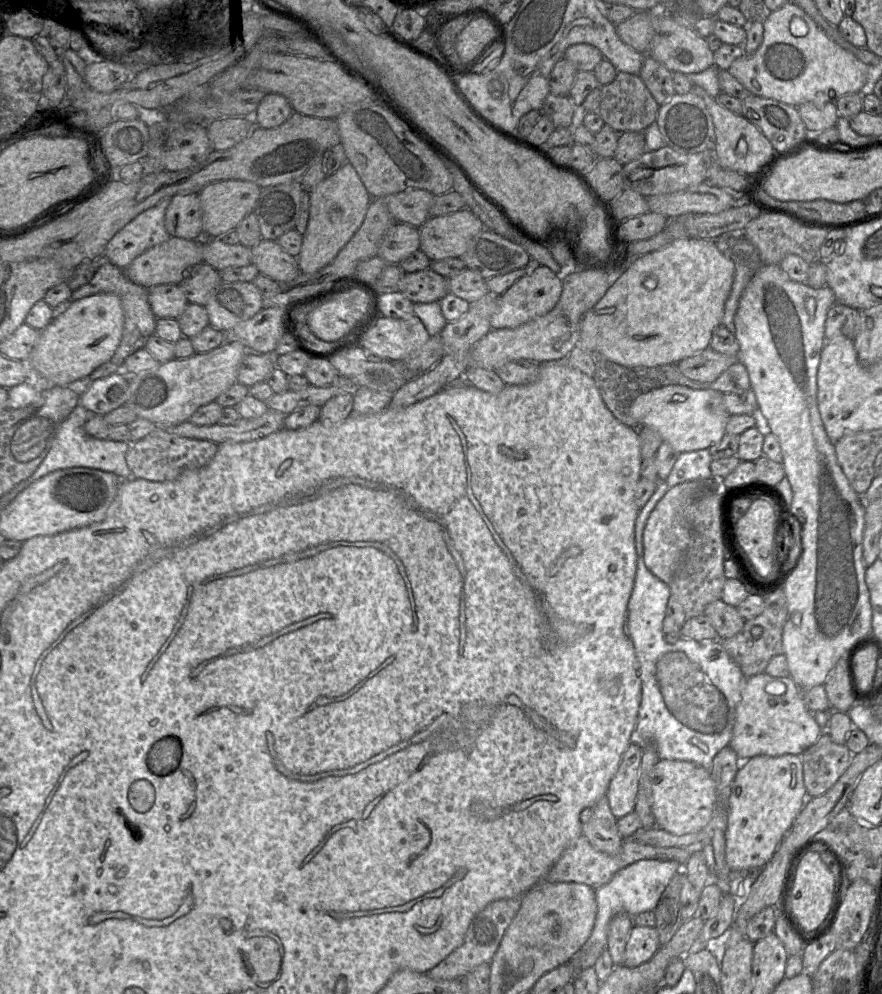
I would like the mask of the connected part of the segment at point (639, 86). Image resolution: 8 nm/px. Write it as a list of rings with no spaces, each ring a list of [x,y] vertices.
[[[618,72],[616,78],[609,84],[601,86],[601,102],[598,109],[604,123],[618,133],[643,132],[656,121],[660,105],[640,75]]]

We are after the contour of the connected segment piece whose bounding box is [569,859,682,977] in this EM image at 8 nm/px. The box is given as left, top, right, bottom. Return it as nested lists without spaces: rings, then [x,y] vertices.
[[[642,859],[619,870],[608,883],[599,888],[595,888],[597,915],[593,931],[578,954],[569,962],[575,967],[575,977],[577,976],[578,971],[588,967],[594,967],[596,960],[602,952],[607,949],[608,930],[612,918],[619,913],[627,913],[630,916],[635,917],[642,912],[654,911],[666,886],[673,876],[681,869],[682,865],[674,860]]]

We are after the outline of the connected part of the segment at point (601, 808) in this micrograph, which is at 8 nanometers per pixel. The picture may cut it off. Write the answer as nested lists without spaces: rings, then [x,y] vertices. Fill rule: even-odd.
[[[607,796],[585,808],[580,820],[582,834],[594,848],[609,855],[617,855],[621,851],[623,837],[618,831],[617,819],[610,809]]]

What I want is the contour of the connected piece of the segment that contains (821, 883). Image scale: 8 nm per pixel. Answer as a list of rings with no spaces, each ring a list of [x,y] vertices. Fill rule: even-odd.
[[[809,852],[796,870],[788,893],[788,912],[806,933],[821,926],[829,909],[833,889],[831,873],[814,852]]]

